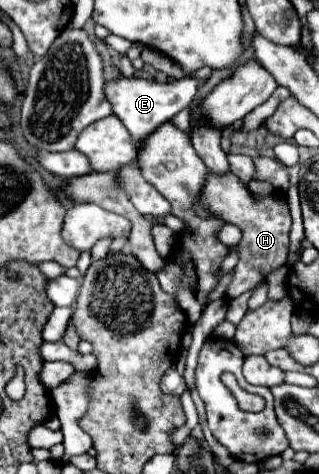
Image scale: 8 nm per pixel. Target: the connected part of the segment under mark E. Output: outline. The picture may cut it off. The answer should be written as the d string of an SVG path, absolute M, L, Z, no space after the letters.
M118 77L118 79L108 81L108 85L104 85L104 97L108 97L108 103L112 105L114 115L130 131L134 145L138 145L156 127L170 121L178 111L182 111L184 107L188 107L192 103L198 83L200 81L192 79L192 77L184 77L180 81L170 81L170 83L148 81L142 77Z

